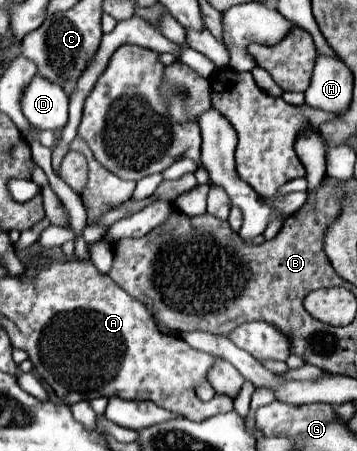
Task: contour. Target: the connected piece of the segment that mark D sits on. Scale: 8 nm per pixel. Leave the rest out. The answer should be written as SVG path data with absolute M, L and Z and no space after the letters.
M35 74L23 88L19 102L23 116L35 128L57 130L67 124L67 98L63 88L41 74Z

